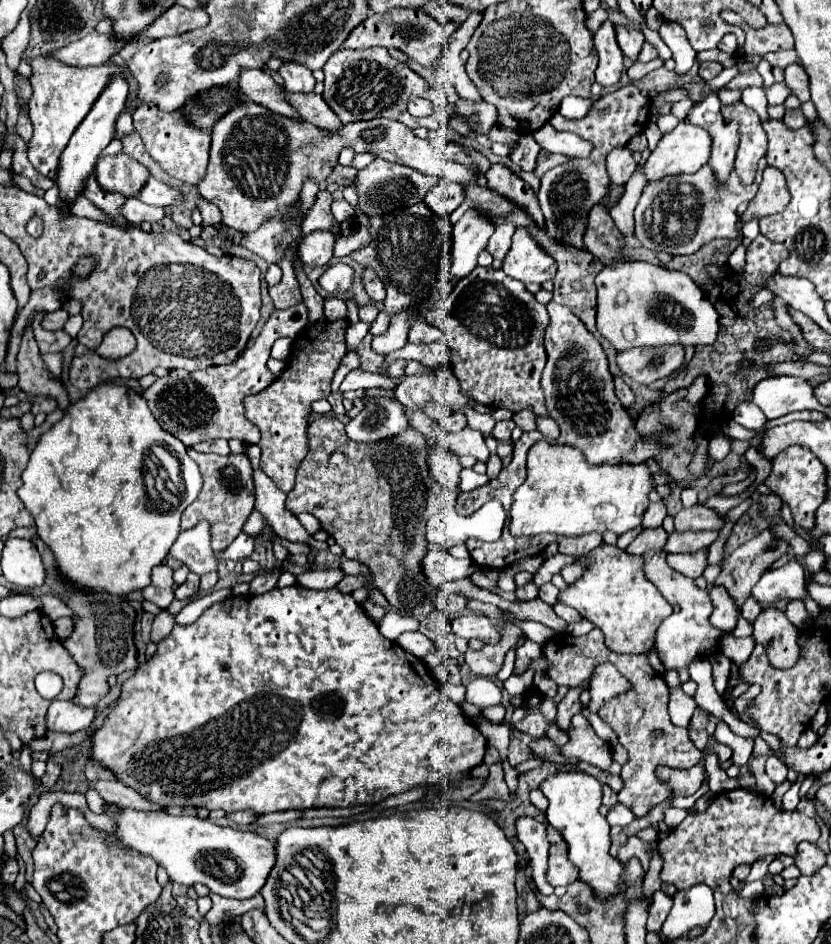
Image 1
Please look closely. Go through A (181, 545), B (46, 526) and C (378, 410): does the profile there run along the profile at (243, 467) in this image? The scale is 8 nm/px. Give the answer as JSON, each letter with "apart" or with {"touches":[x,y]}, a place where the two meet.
{"A":{"touches":[208,532]},"B":{"touches":[200,487]},"C":"apart"}

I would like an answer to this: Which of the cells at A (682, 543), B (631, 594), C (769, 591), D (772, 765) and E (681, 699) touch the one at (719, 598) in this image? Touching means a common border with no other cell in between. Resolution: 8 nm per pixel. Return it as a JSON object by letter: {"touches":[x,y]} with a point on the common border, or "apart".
{"A":"apart","B":"apart","C":"apart","D":"apart","E":"apart"}

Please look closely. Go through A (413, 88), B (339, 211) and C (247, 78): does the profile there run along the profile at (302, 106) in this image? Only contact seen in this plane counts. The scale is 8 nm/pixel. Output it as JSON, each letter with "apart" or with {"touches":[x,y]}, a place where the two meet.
{"A":{"touches":[331,109]},"B":"apart","C":{"touches":[290,104]}}

